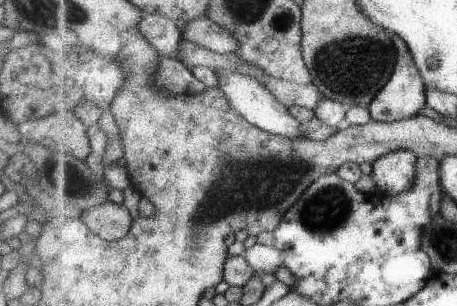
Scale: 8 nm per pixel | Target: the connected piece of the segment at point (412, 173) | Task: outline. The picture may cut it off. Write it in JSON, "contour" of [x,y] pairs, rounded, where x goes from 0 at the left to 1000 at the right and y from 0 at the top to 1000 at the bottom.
{"contour":[[[860,493],[832,510],[812,572],[832,634],[869,641],[899,621],[915,578],[915,510],[899,493]]]}

